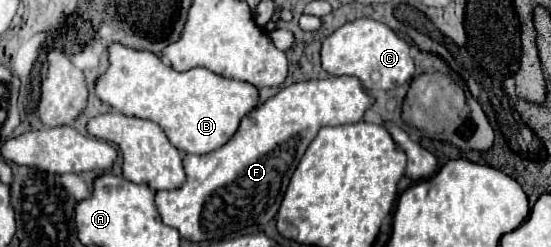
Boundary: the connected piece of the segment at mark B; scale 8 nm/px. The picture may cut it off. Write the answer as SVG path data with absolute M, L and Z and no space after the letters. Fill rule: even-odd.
M112 41L108 69L96 79L96 97L114 111L150 119L160 125L168 141L184 153L210 153L222 147L238 129L240 119L258 103L258 89L250 83L226 79L208 69L176 71L152 51Z

